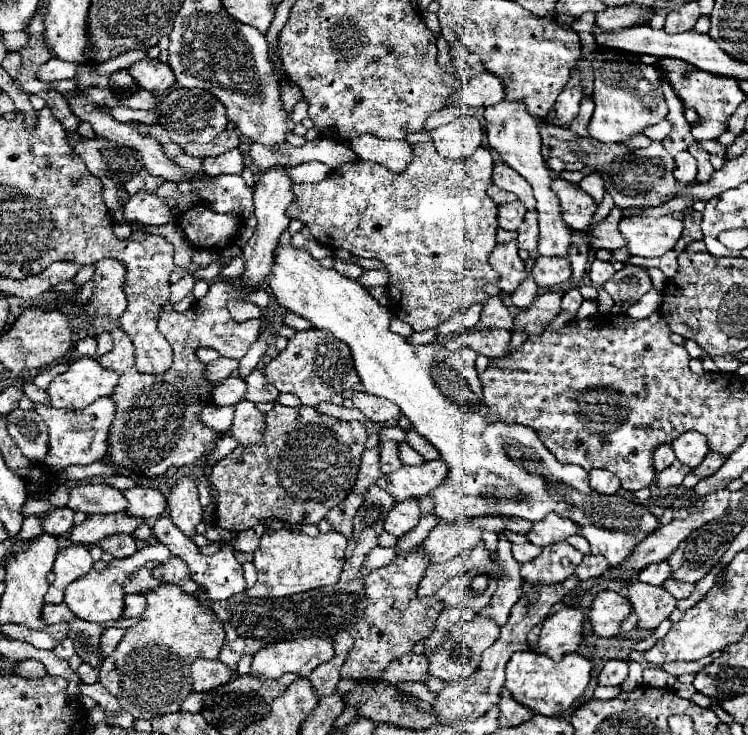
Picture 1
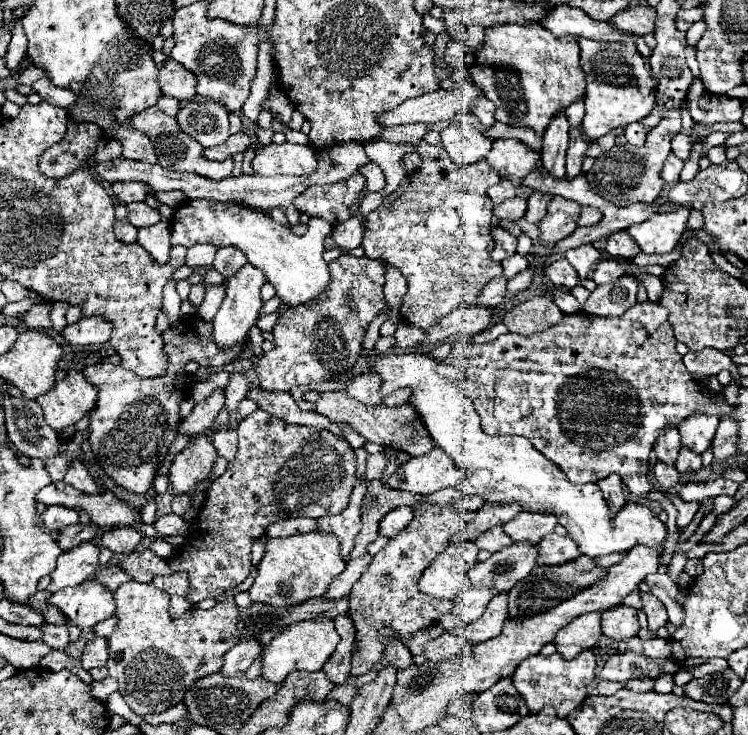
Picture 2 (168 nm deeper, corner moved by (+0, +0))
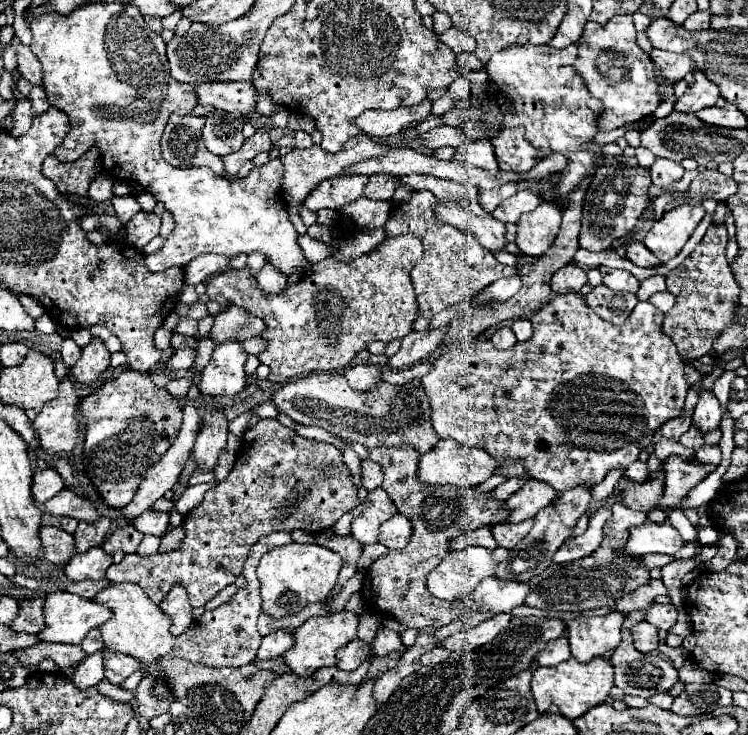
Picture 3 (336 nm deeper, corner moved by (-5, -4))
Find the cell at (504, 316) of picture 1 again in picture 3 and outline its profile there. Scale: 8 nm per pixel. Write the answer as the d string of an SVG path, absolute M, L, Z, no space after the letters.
M441 327L441 329L435 329L435 333L409 333L403 341L401 341L401 349L387 359L387 365L391 369L405 369L405 367L411 367L413 363L425 359L429 353L433 353L439 343L441 343L441 337L445 335L447 327Z

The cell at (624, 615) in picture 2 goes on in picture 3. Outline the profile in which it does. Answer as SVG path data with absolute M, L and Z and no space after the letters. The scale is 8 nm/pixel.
M641 621L633 627L633 643L635 643L635 649L641 651L641 653L651 653L659 647L659 633L657 633L657 627L647 623L647 621Z

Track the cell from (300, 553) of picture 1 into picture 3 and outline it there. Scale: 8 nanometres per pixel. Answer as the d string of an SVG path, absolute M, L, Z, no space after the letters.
M289 543L265 553L257 567L263 597L263 613L279 619L299 613L309 603L325 601L325 597L337 583L339 571L341 571L339 555L317 543L311 545Z

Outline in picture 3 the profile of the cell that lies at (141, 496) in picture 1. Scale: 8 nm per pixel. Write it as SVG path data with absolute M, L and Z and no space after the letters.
M63 489L55 497L51 497L45 503L45 509L51 515L67 515L67 517L73 517L77 521L87 521L87 523L93 523L99 517L89 501L81 499L69 489Z

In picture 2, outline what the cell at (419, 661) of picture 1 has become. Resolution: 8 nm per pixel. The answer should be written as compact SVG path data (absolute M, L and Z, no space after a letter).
M398 641L390 643L390 645L386 647L386 653L382 655L382 659L374 665L374 669L376 669L376 671L382 671L382 669L388 667L388 665L396 667L398 671L400 671L400 669L406 669L406 667L410 667L410 665L414 665L412 653L408 651L408 647L406 647L404 643L398 643Z

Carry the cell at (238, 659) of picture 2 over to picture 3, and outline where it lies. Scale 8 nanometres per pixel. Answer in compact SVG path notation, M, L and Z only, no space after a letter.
M273 631L269 635L263 637L263 643L257 651L257 659L273 659L273 657L281 657L285 651L289 651L293 647L293 631Z

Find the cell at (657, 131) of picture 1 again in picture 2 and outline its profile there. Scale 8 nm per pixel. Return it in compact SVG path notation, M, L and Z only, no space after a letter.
M630 123L630 125L626 127L626 131L624 131L628 143L634 145L634 147L644 147L648 133L650 133L650 129L644 127L644 125L640 125L640 123Z

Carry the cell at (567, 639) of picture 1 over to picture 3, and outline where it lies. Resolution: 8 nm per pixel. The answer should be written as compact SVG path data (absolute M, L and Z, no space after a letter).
M609 613L605 617L577 617L577 619L564 619L569 627L569 645L571 653L579 663L589 663L595 657L603 657L607 651L613 651L621 641L621 625L625 621L623 613Z

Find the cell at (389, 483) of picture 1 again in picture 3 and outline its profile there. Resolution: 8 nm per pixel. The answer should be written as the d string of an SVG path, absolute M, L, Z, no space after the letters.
M441 439L437 447L421 455L419 461L419 481L427 485L453 485L453 487L465 487L465 485L479 485L487 481L495 471L495 459L483 449L483 445L461 445L453 439Z

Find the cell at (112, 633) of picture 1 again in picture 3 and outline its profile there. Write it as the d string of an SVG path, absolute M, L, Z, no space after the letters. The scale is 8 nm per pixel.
M97 651L97 653L85 657L77 665L75 675L73 675L73 683L75 683L75 687L85 689L85 687L97 685L101 679L103 679L103 653Z

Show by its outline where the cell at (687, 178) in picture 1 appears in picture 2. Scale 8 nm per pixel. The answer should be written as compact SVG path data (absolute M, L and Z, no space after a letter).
M674 153L668 155L668 159L664 161L664 169L662 169L662 177L668 185L674 185L680 181L680 171L684 167L684 161L678 159Z

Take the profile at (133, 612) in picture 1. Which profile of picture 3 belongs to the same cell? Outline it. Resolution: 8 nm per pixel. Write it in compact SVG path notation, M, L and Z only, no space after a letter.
M93 629L93 631L83 639L81 649L83 649L87 655L91 655L91 653L103 649L103 641L101 641L101 633L99 633L99 629Z

